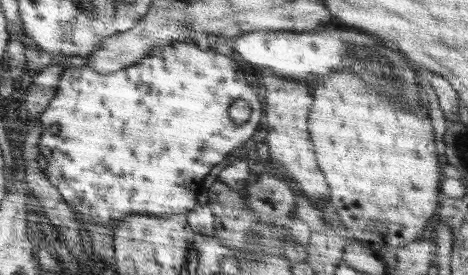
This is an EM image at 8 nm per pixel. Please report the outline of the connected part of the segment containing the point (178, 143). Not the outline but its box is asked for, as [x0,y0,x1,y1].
[39,38,262,231]

